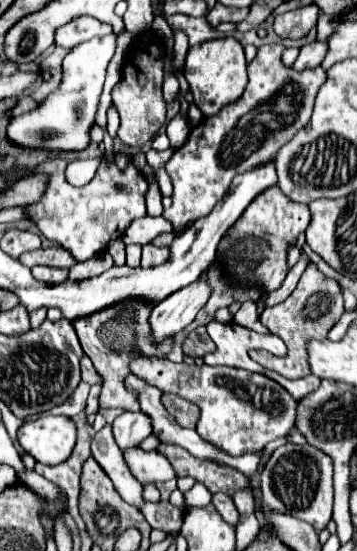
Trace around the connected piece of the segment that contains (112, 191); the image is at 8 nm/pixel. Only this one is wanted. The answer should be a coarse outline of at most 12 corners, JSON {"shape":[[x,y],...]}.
{"shape":[[63,159],[35,169],[51,183],[25,207],[77,263],[147,215],[145,175],[101,163],[85,187]]}

